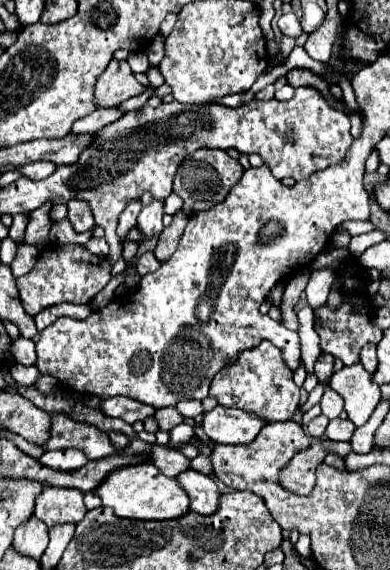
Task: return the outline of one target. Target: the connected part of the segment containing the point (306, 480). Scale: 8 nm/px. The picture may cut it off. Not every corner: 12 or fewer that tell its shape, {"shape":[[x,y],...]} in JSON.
{"shape":[[316,440],[279,475],[282,487],[307,496],[328,450],[342,458],[350,442]]}

